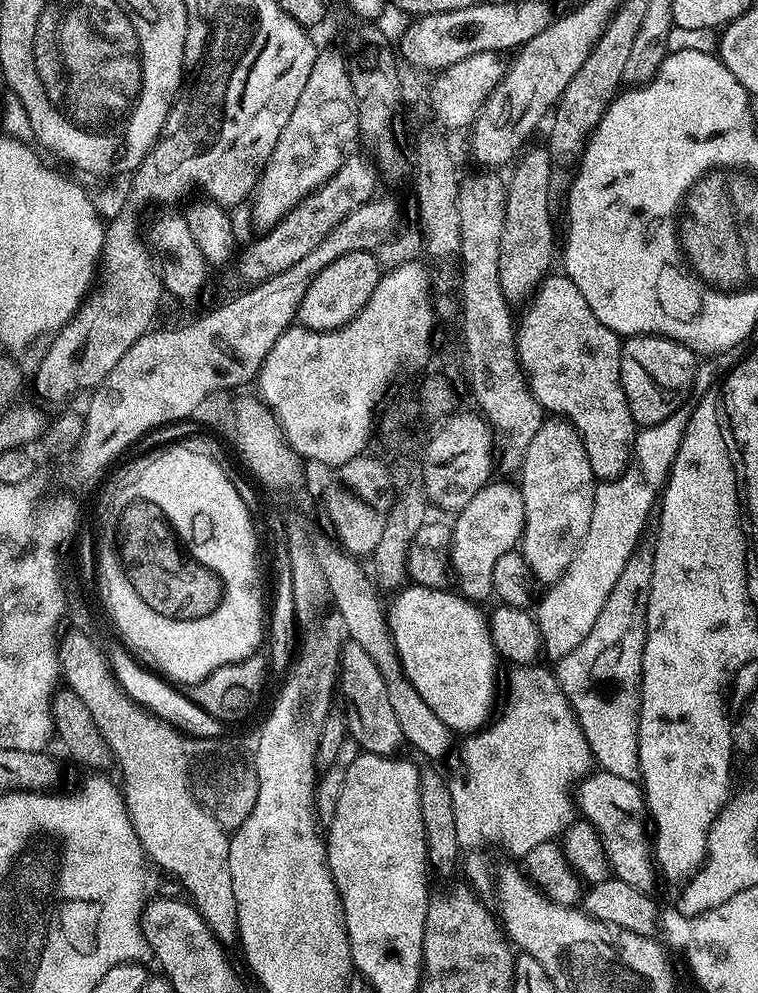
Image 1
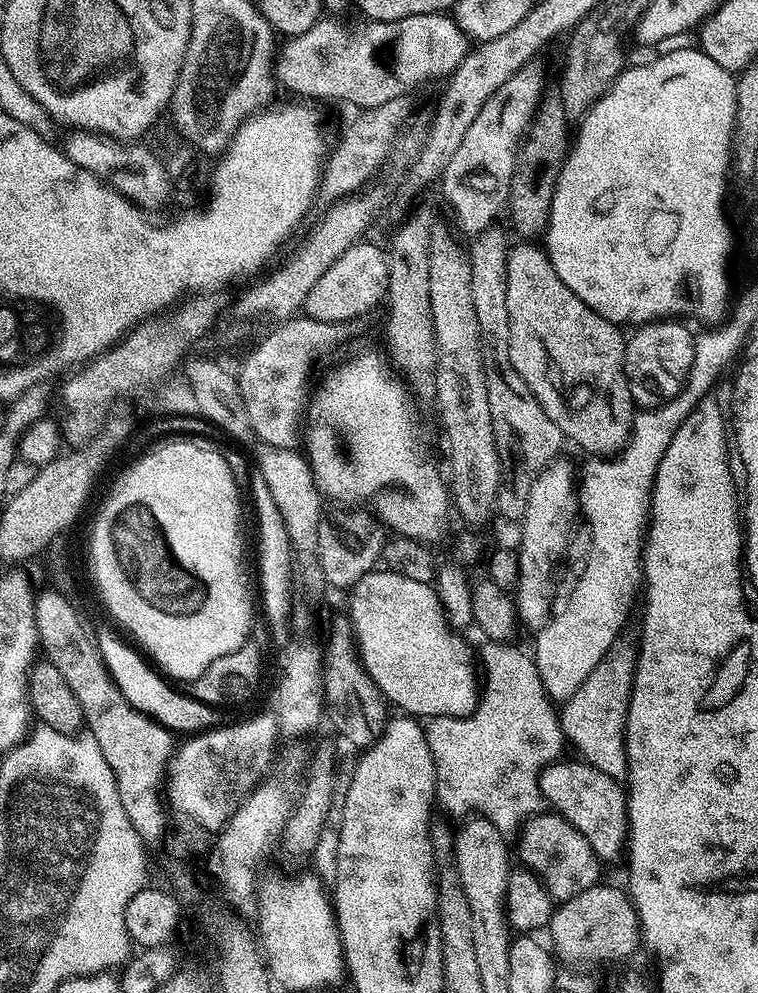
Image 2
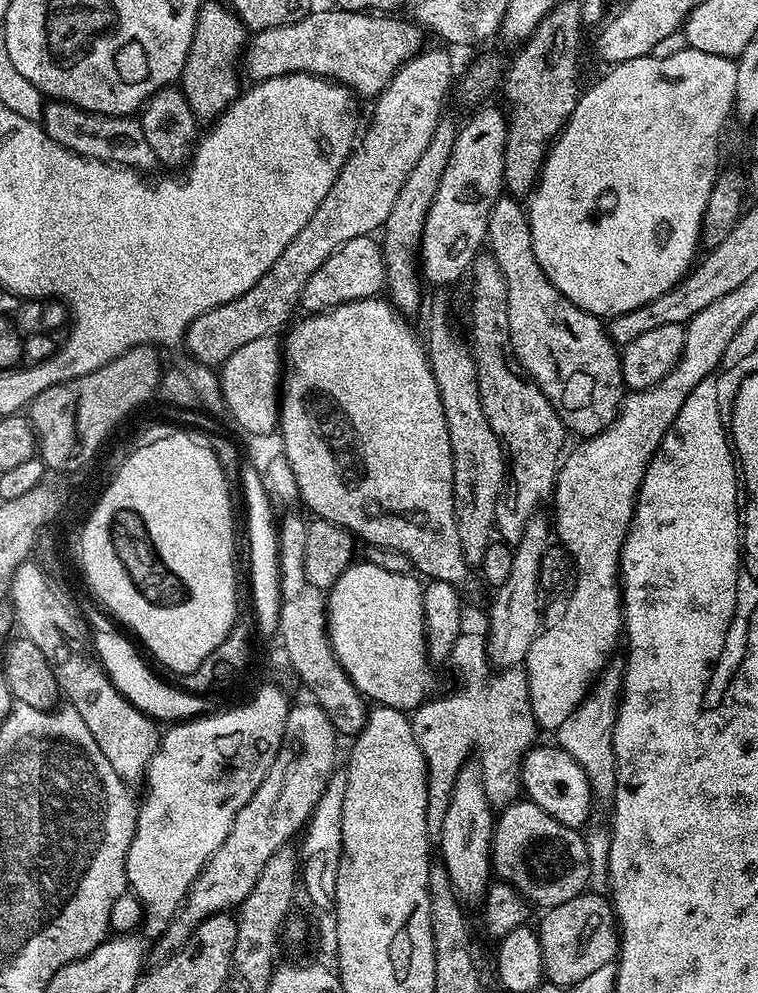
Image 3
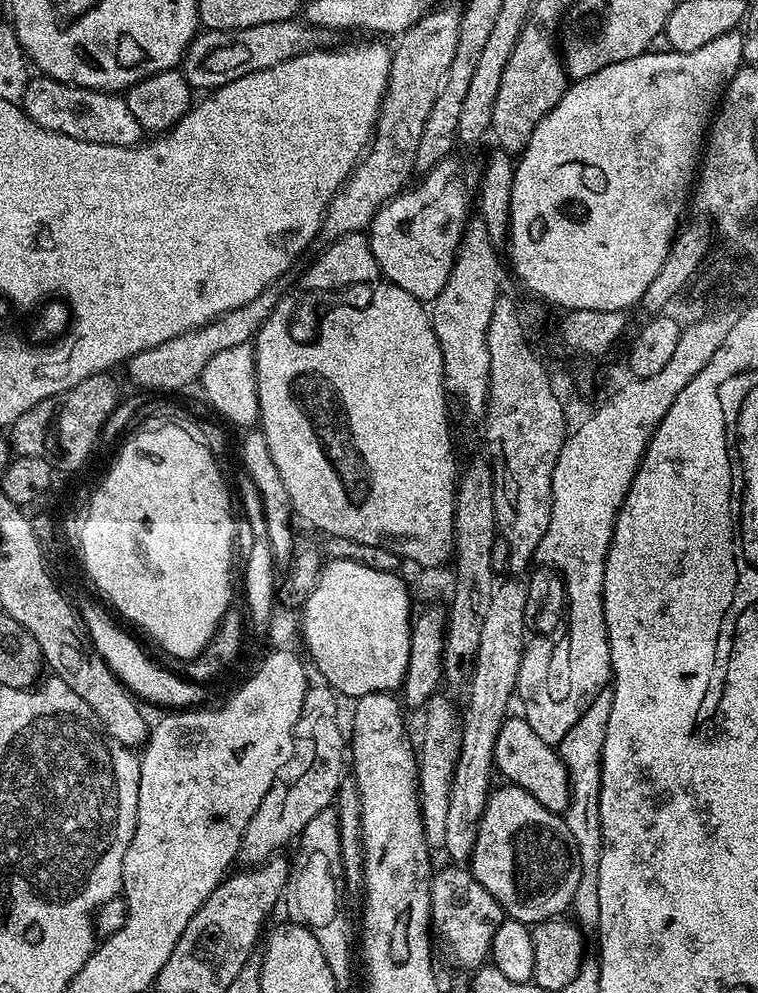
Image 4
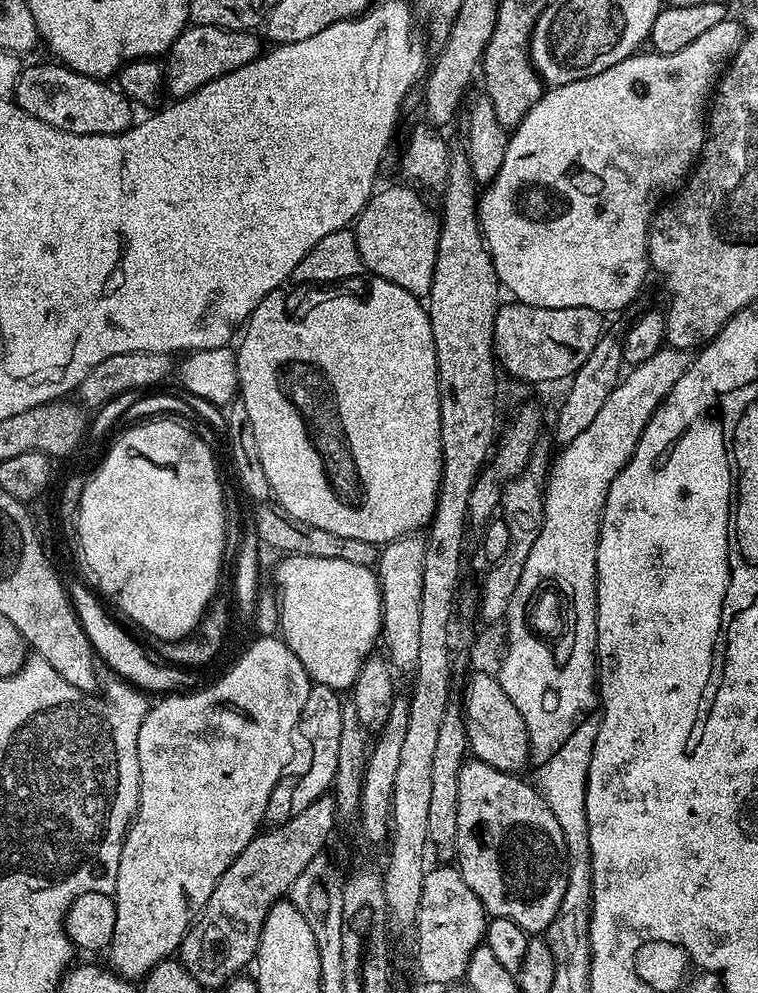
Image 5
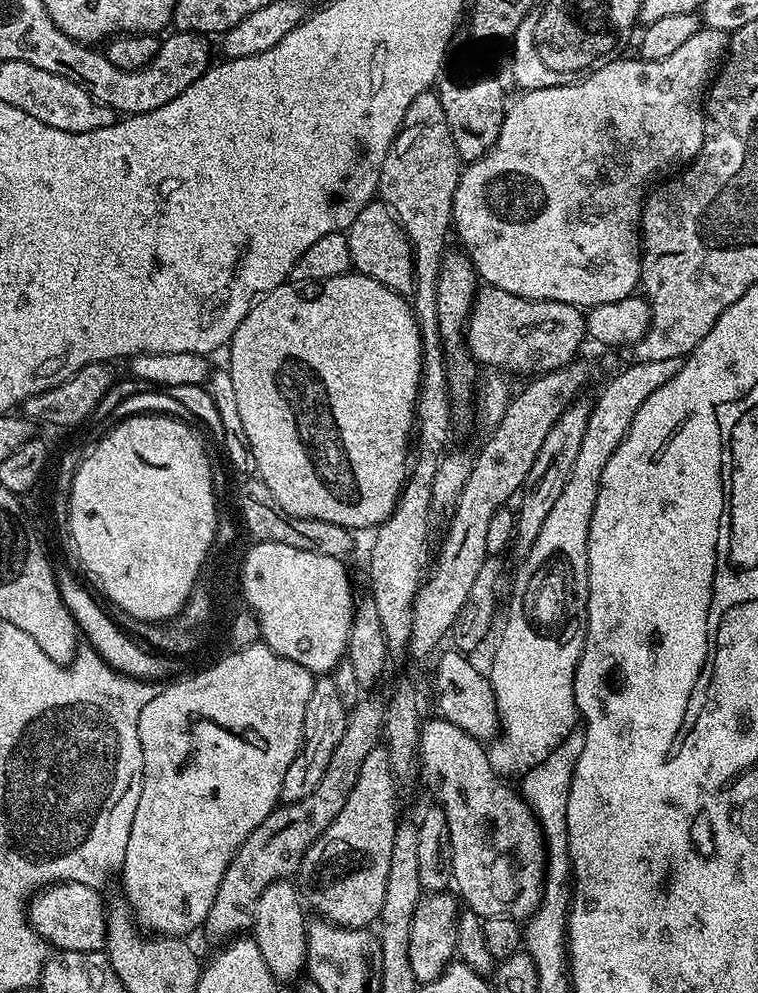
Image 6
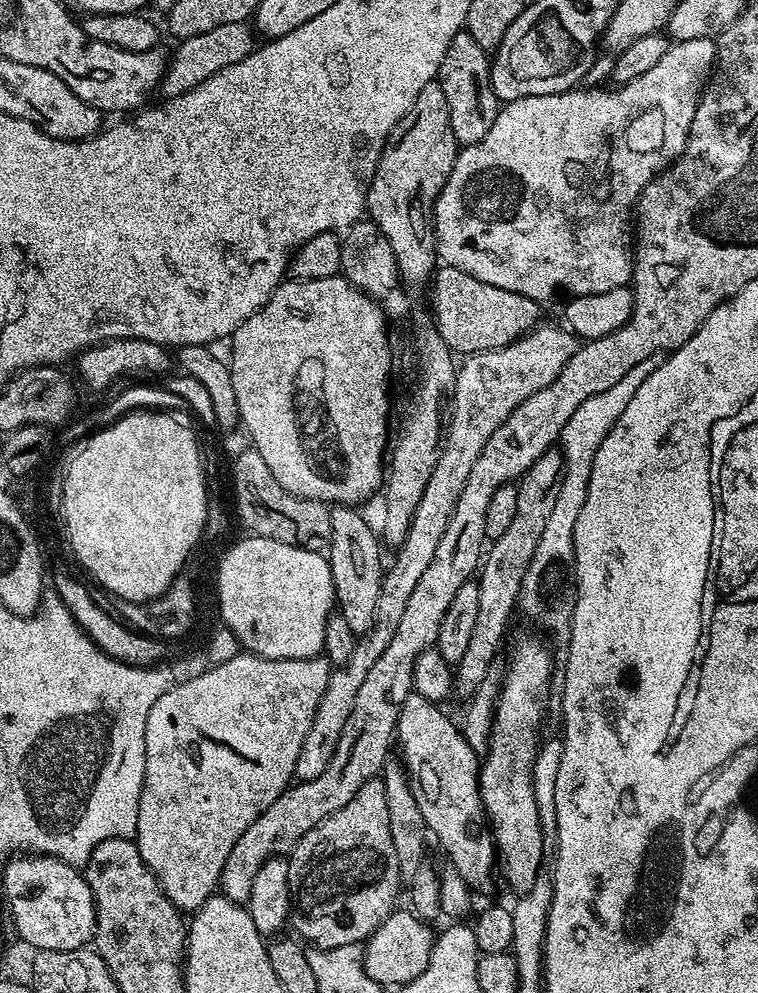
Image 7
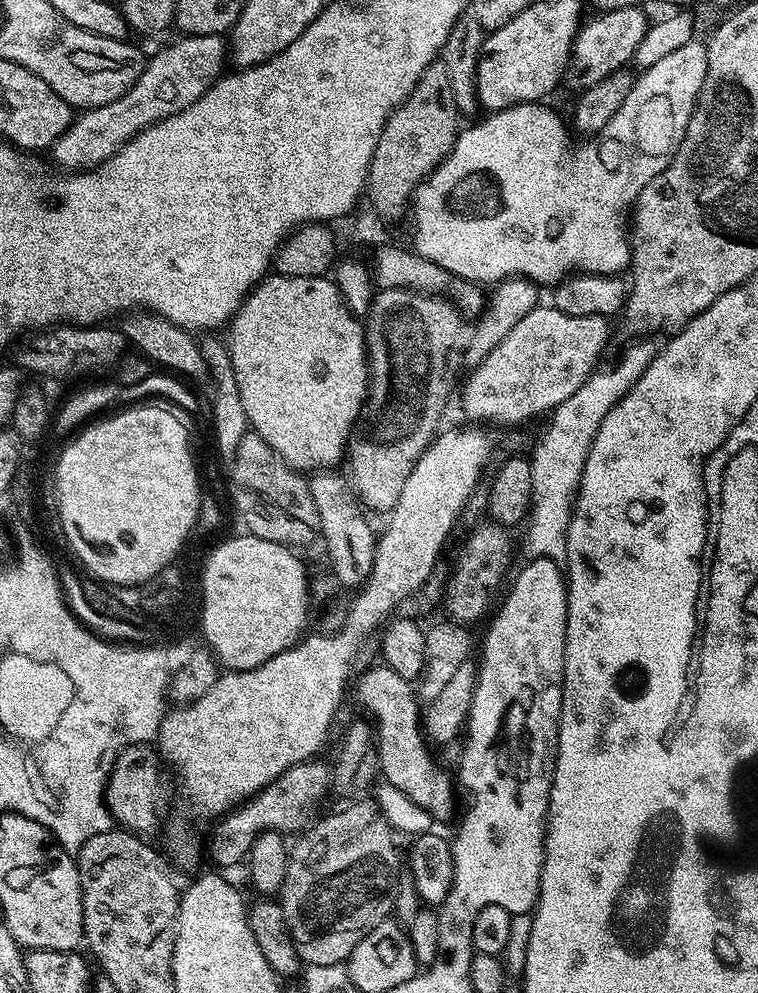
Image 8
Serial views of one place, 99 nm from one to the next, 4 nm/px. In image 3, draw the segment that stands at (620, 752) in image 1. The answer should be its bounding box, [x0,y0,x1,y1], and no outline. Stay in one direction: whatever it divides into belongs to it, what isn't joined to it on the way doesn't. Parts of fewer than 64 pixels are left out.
[554,662,624,798]

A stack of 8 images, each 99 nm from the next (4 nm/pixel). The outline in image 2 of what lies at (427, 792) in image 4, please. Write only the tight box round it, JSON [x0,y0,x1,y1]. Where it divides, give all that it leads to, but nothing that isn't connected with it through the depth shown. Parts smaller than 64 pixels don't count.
[424,642,566,834]

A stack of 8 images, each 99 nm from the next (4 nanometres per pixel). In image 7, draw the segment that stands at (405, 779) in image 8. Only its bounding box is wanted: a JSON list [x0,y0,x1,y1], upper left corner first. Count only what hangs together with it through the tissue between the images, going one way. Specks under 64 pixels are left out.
[395,695,498,890]

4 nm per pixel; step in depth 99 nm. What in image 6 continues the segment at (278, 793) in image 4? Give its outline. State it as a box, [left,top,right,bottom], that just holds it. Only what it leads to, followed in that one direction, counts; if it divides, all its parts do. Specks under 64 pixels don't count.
[280,678,349,804]

